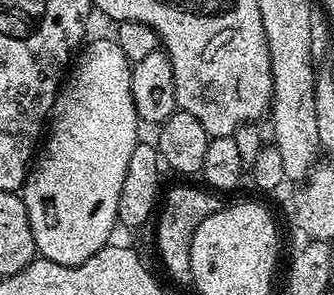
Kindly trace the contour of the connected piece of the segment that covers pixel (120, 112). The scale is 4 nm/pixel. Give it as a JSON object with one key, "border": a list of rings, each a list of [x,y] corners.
{"border":[[[115,39],[90,40],[79,49],[70,68],[71,75],[63,81],[42,144],[44,157],[41,160],[39,157],[31,165],[22,189],[37,253],[43,259],[62,266],[78,266],[86,262],[86,258],[108,247],[113,239],[112,231],[118,228],[118,194],[122,194],[122,181],[126,178],[130,154],[134,154],[134,146],[141,139],[142,121],[136,115],[134,98],[130,94],[132,65]]]}

